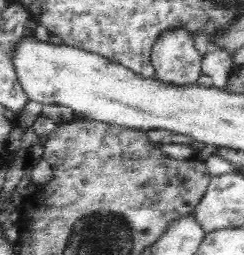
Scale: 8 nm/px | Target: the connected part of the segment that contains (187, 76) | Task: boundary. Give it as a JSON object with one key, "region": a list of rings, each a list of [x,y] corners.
{"region":[[[183,30],[163,34],[154,43],[150,55],[153,79],[172,86],[196,84],[202,76],[202,55],[194,47],[193,37]]]}

